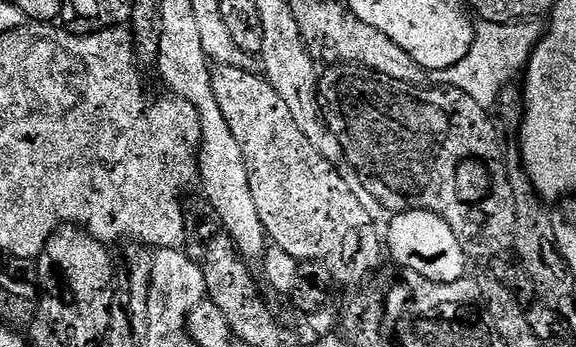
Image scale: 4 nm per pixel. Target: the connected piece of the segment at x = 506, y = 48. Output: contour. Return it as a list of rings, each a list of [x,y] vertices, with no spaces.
[[[478,21],[472,31],[472,40],[467,53],[460,58],[453,67],[445,68],[441,72],[430,73],[429,78],[434,85],[451,86],[463,90],[474,101],[484,108],[494,109],[494,104],[501,94],[501,86],[510,76],[511,66],[519,62],[519,56],[528,57],[541,34],[531,22],[512,22],[501,24],[495,21]]]

